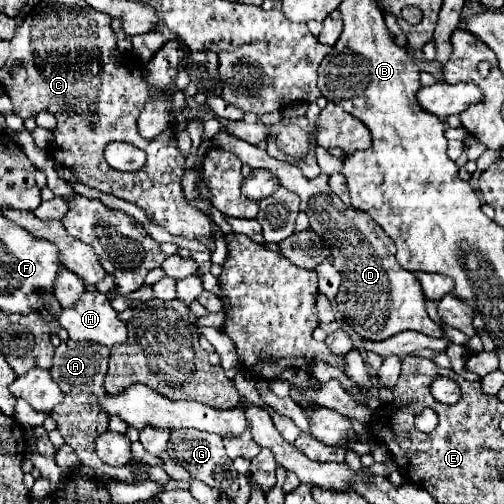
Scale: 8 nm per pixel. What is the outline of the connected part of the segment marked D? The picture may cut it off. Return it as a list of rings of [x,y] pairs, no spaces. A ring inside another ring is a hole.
[[[219,132],[213,138],[213,144],[229,152],[235,152],[241,158],[241,162],[249,164],[251,168],[271,170],[281,186],[299,194],[301,210],[309,216],[311,228],[315,232],[321,232],[321,238],[333,252],[333,266],[341,274],[339,294],[335,298],[339,314],[363,340],[379,342],[405,330],[421,332],[431,338],[443,336],[441,328],[427,314],[425,296],[419,280],[413,272],[407,272],[397,264],[395,242],[385,234],[385,230],[379,224],[375,224],[375,220],[369,220],[369,214],[345,206],[341,198],[333,194],[333,190],[329,188],[327,174],[319,174],[317,178],[305,178],[297,166],[275,160],[265,150],[249,142],[237,140],[227,132]]]

